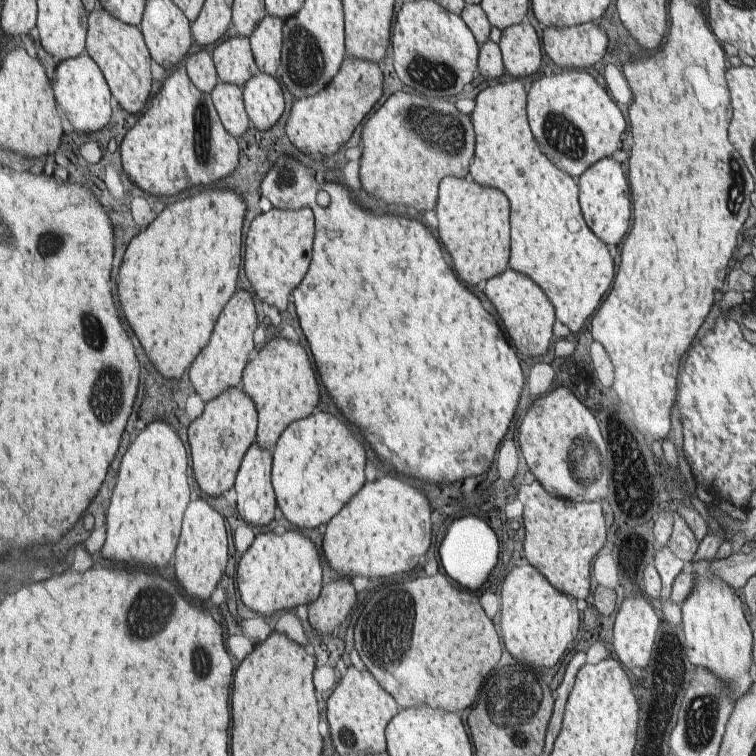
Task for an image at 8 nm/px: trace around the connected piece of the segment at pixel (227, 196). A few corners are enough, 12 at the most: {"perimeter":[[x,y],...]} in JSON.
{"perimeter":[[207,187],[132,238],[122,312],[180,380],[234,294],[246,204]]}

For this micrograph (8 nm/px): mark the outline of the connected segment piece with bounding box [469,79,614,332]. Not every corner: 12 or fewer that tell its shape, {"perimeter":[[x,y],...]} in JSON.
{"perimeter":[[486,83],[469,177],[512,206],[510,268],[578,332],[614,280],[526,90]]}

